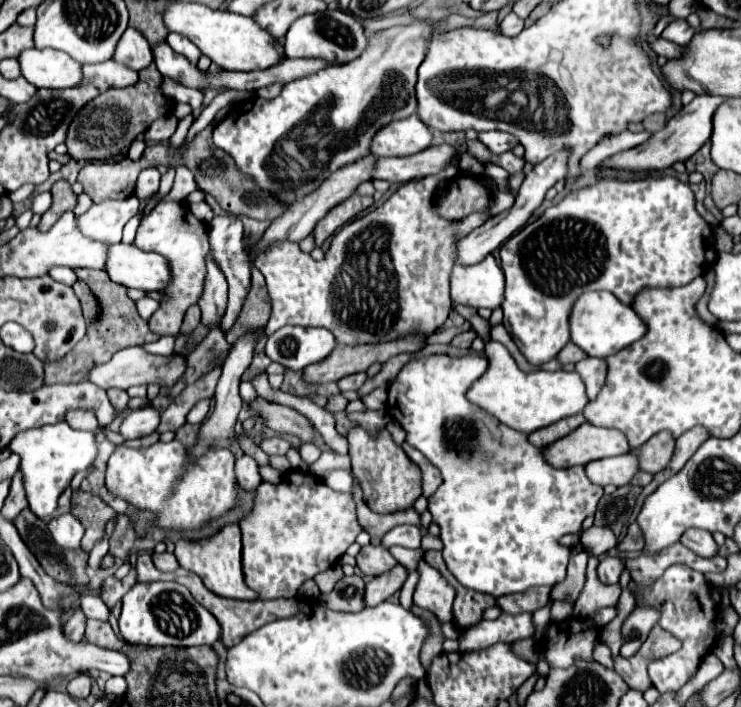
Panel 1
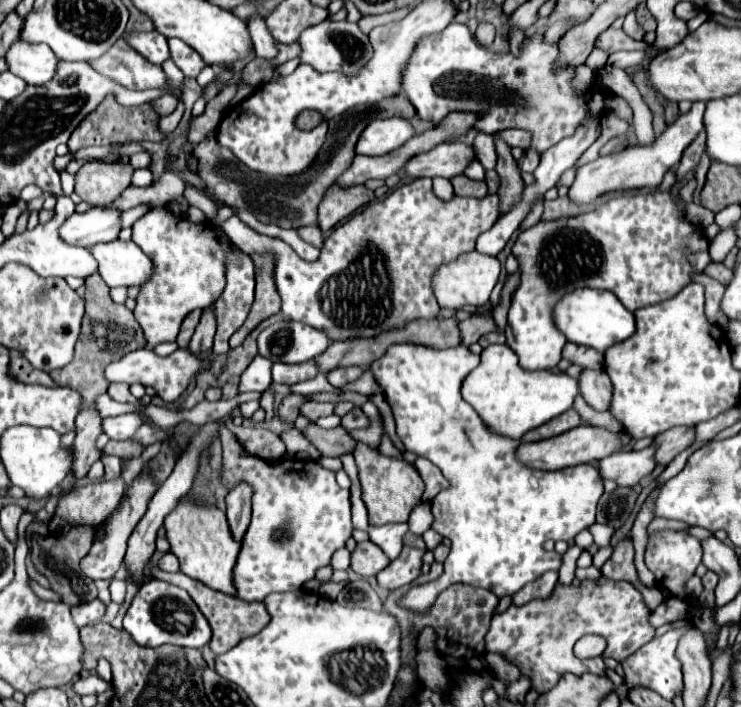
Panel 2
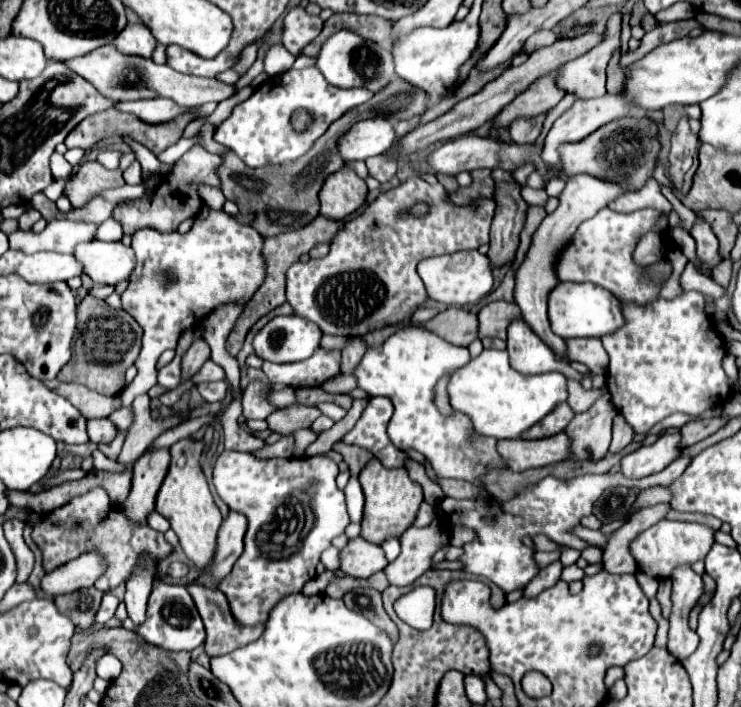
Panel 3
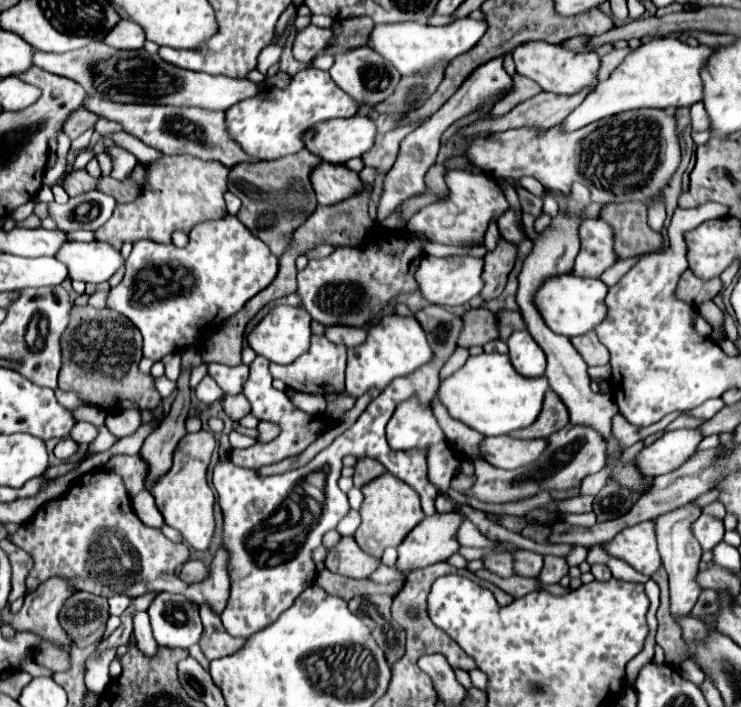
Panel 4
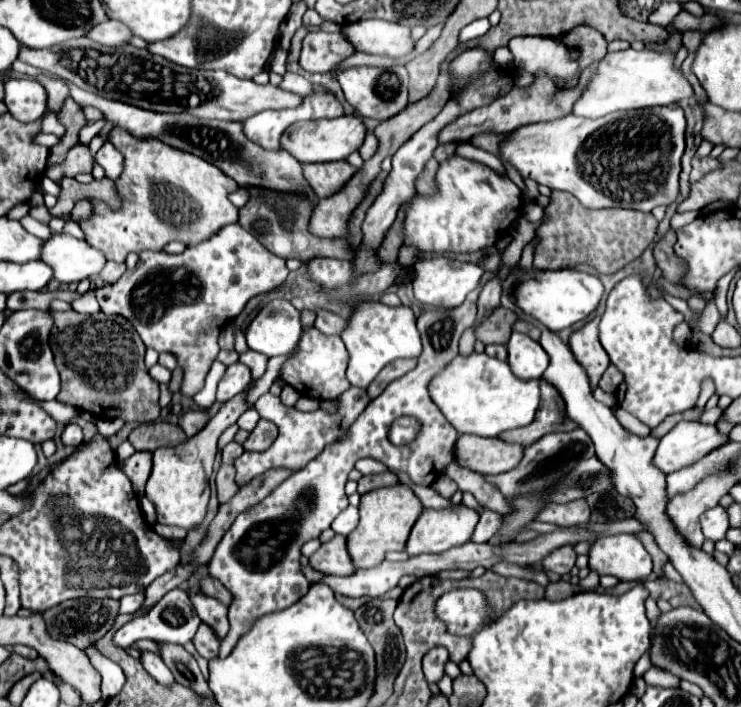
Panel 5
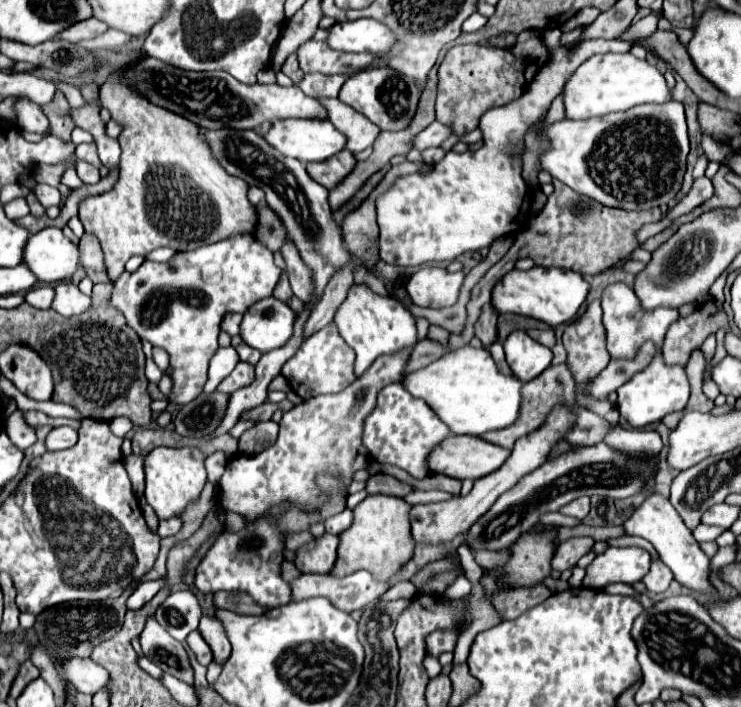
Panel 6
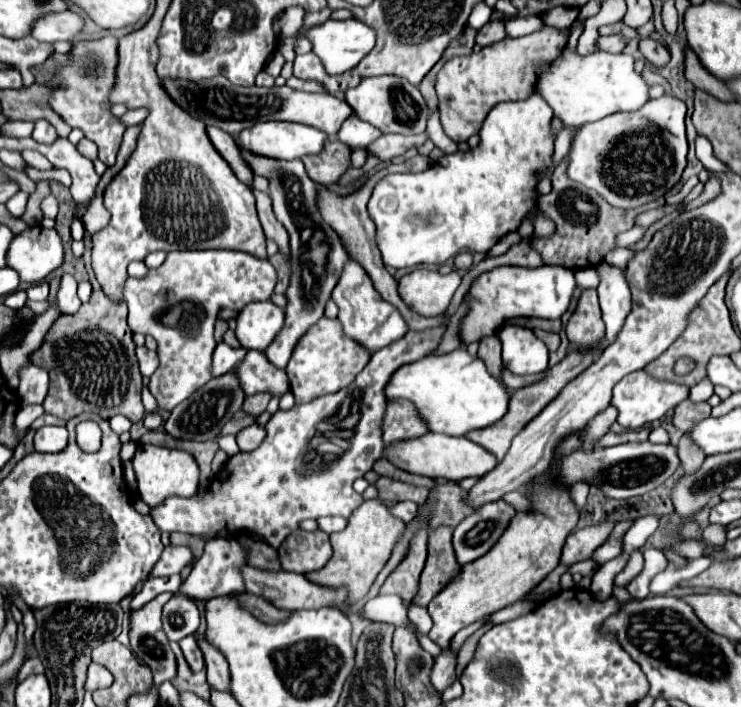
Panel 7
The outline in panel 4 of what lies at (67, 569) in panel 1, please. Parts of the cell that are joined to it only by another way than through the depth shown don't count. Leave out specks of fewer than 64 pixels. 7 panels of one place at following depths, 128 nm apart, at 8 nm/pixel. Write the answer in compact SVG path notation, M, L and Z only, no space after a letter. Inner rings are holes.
M80 592L80 598L70 598L70 604L64 604L58 618L60 626L78 648L92 646L102 638L110 618L108 600Z

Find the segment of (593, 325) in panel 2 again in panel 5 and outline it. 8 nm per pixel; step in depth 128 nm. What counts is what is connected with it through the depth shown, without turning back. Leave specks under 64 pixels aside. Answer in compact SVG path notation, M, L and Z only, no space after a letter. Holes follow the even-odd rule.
M568 268L566 270L538 270L528 276L524 274L516 282L514 304L522 312L532 316L534 320L544 324L548 330L558 332L558 330L574 326L576 322L584 320L590 312L594 312L602 294L604 294L604 286L598 280L598 276L578 272L578 270L568 270Z

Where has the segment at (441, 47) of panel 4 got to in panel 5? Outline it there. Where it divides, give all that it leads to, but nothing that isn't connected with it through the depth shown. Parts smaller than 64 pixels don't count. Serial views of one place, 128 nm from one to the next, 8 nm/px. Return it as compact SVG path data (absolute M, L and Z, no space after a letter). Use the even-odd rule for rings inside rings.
M478 18L478 20L474 20L474 22L470 22L468 26L462 28L462 32L460 32L460 42L468 42L468 40L472 40L472 38L484 36L484 34L488 32L488 28L490 28L488 18ZM360 20L346 24L342 26L342 34L358 52L366 54L400 58L414 48L410 28L388 20Z

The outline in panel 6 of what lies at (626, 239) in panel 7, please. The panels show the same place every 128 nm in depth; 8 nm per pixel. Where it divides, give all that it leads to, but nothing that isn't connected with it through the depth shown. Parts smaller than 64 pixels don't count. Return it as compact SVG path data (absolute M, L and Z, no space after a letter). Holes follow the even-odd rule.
M662 218L660 222L654 222L654 224L644 224L644 226L636 232L636 240L638 240L638 244L642 244L642 242L648 240L650 236L658 234L660 230L664 230L668 224L670 224L670 220L666 220L666 218Z

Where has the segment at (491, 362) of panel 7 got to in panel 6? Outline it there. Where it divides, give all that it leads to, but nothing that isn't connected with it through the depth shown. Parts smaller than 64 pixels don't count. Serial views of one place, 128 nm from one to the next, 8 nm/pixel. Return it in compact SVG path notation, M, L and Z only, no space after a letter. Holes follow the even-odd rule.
M490 304L482 308L482 314L476 322L476 338L480 338L482 346L488 350L494 342L498 342L498 332L496 332L496 318L498 314Z

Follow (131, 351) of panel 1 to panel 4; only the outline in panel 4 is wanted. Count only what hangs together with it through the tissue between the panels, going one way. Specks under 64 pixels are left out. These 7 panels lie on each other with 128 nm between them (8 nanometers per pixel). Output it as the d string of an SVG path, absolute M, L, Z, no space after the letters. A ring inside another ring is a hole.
M174 352L174 354L168 354L162 358L162 364L166 368L166 376L170 380L178 380L178 372L180 372L180 354ZM210 364L208 374L218 382L218 386L224 390L226 396L240 394L244 380L248 380L248 366L224 366L224 364Z

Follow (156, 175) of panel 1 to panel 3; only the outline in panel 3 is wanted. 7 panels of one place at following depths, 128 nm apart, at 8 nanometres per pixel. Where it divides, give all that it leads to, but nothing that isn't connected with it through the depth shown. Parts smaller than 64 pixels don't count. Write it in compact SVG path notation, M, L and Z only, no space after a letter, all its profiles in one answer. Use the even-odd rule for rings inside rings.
M134 160L126 170L124 170L124 180L126 180L126 184L140 184L142 182L142 168L140 168L140 164Z

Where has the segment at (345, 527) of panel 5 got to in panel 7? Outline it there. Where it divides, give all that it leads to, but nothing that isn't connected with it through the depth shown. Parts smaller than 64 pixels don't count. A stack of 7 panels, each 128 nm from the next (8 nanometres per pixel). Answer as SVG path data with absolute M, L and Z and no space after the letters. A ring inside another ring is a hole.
M334 516L334 518L318 518L316 522L318 522L318 528L322 532L332 534L332 532L340 532L346 526L348 520L346 518L340 518L340 516Z

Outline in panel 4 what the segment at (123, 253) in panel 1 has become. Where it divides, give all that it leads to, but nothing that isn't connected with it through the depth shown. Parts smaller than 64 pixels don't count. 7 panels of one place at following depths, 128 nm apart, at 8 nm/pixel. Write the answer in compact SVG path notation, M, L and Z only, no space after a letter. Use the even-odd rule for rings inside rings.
M68 242L54 256L68 268L70 280L100 284L106 282L122 264L124 258L104 242Z

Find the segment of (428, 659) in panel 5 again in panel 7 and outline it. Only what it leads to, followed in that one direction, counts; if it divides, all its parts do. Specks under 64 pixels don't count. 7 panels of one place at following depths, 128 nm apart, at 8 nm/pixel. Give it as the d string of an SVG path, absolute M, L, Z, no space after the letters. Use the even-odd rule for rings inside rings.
M551 465L528 482L524 496L530 500L532 510L518 512L516 520L508 524L504 536L500 536L494 548L478 560L462 566L460 576L456 576L456 580L452 580L452 584L448 584L448 588L436 594L428 604L428 612L434 620L428 636L440 648L448 648L454 634L478 618L522 600L560 564L560 552L566 536L574 530L580 516L576 504L572 504L569 489L556 481L556 472Z

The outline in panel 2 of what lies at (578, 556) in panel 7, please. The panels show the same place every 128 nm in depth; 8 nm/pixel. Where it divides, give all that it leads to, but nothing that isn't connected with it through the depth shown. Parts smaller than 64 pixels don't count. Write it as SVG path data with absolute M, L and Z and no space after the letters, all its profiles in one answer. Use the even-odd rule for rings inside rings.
M546 572L544 576L540 576L540 580L534 580L532 584L526 584L520 592L516 592L512 596L512 604L522 606L522 604L530 602L532 598L548 598L552 594L556 582L558 582L558 572Z

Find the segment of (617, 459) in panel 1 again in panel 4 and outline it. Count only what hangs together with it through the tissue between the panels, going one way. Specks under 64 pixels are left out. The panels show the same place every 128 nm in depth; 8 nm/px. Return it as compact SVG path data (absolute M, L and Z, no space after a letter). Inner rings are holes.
M674 430L666 432L652 446L642 448L636 456L636 466L644 476L660 476L668 474L684 464L692 454L696 454L698 444L702 442L700 430Z

